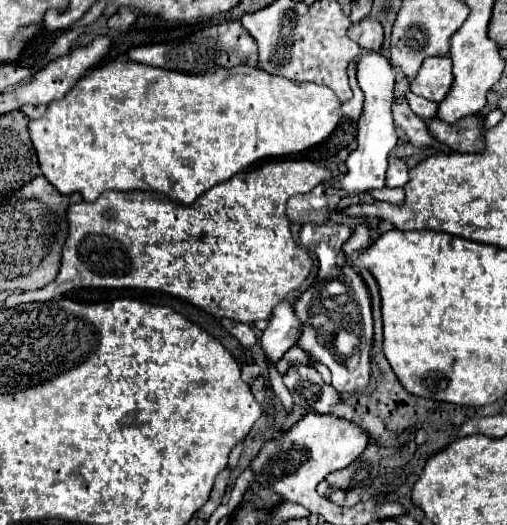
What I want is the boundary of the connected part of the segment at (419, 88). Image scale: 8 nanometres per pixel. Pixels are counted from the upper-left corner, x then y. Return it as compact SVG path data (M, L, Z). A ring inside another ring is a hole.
M433 56L425 58L423 66L419 68L417 76L411 82L411 92L431 100L441 102L453 84L453 70L451 70L451 58L449 56Z

